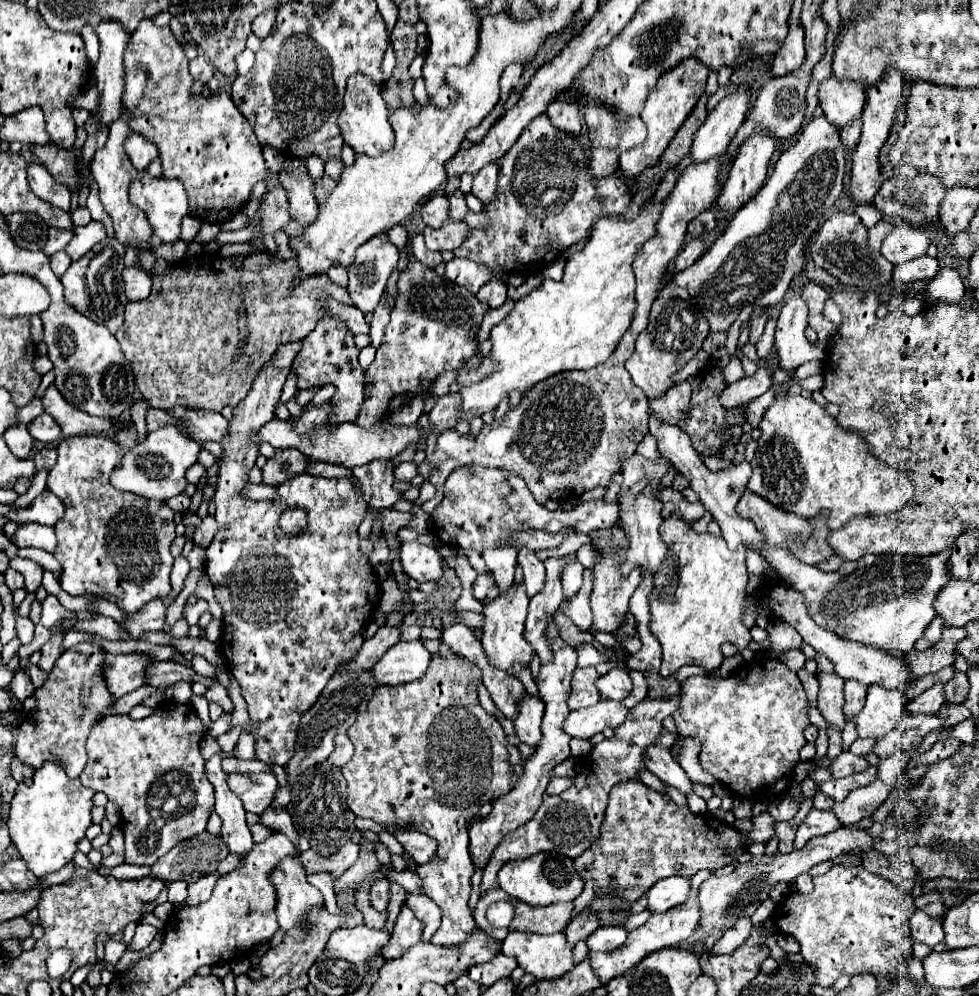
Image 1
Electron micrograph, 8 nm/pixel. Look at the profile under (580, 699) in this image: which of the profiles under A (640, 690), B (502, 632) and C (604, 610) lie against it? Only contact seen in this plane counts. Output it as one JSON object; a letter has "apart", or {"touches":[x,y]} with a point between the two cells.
{"A":"apart","B":"apart","C":"apart"}

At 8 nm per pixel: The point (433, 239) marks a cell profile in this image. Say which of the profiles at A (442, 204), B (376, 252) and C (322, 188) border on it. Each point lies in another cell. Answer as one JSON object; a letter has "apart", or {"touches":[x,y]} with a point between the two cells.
{"A":{"touches":[437,227]},"B":"apart","C":"apart"}

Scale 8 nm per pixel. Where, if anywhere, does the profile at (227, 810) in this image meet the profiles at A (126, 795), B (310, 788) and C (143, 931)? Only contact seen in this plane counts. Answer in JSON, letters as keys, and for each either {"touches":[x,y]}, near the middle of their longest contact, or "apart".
{"A":{"touches":[210,783]},"B":"apart","C":"apart"}

